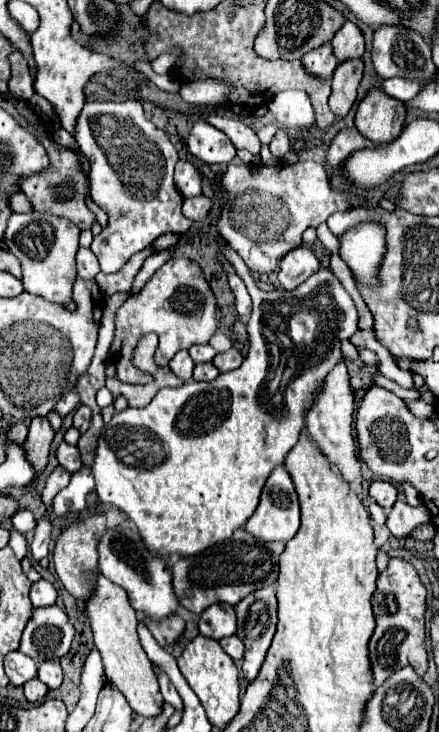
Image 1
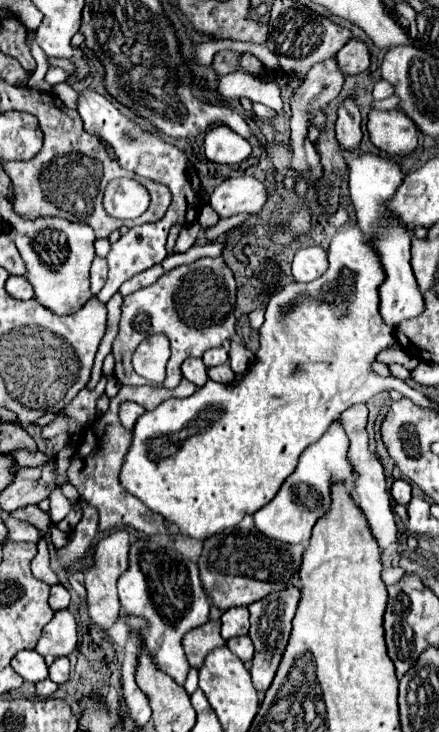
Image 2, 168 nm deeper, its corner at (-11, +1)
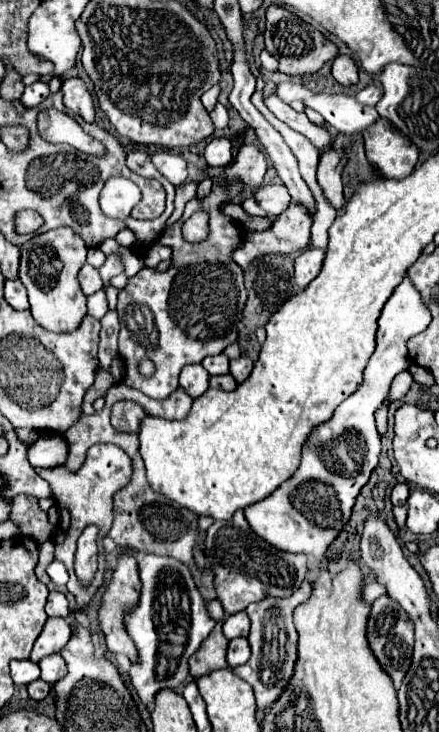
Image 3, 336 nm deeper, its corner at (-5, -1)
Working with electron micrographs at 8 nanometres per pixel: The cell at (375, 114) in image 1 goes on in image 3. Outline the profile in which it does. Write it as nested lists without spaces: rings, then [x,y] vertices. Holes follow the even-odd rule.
[[[380,118],[364,132],[366,158],[378,168],[384,178],[402,180],[414,172],[418,148],[402,136],[386,118]]]

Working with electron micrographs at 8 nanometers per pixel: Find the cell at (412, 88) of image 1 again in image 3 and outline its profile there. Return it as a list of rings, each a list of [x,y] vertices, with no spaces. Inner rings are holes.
[[[368,84],[366,88],[362,88],[358,94],[356,94],[356,100],[360,104],[366,104],[366,106],[376,106],[382,98],[382,88],[378,84]]]

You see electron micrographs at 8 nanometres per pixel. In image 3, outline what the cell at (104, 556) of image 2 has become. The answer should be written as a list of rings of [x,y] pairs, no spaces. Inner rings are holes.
[[[122,554],[118,558],[118,566],[114,568],[114,574],[112,574],[112,582],[108,586],[108,590],[104,592],[104,598],[102,598],[102,608],[98,612],[100,616],[100,628],[104,632],[104,638],[106,638],[106,646],[112,654],[126,654],[130,658],[130,662],[138,662],[138,652],[136,652],[136,646],[132,642],[132,638],[126,634],[126,626],[124,626],[124,614],[126,610],[138,602],[138,590],[140,590],[142,582],[138,578],[138,564],[136,564],[136,558],[134,556],[128,556],[128,554]]]

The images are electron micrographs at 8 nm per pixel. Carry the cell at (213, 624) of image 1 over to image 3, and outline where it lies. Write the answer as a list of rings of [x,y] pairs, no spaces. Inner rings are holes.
[[[238,612],[234,616],[228,616],[224,620],[224,636],[226,638],[240,638],[240,636],[248,636],[250,634],[250,618],[246,612]]]

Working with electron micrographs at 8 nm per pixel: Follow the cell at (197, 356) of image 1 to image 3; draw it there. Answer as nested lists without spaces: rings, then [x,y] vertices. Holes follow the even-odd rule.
[[[226,354],[208,356],[208,358],[204,358],[202,366],[208,370],[210,376],[216,376],[216,374],[228,374],[228,358],[226,358]]]

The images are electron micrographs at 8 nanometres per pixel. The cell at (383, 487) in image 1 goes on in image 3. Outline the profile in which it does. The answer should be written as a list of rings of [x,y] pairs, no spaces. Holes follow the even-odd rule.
[[[396,484],[396,486],[392,488],[392,496],[390,496],[390,500],[392,500],[394,506],[404,506],[406,500],[408,500],[408,494],[410,494],[408,484]]]

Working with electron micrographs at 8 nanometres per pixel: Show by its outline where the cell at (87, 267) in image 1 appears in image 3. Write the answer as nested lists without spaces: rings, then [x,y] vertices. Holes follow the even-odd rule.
[[[84,264],[84,266],[80,268],[78,280],[80,280],[80,286],[82,286],[82,290],[84,290],[86,296],[98,292],[98,290],[104,286],[104,282],[102,282],[98,270],[96,270],[94,266],[90,266],[90,264]]]

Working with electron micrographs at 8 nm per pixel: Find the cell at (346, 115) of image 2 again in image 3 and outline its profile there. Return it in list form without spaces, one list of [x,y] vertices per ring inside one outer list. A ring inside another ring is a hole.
[[[330,150],[330,152],[322,154],[320,164],[318,164],[318,176],[316,176],[318,184],[320,184],[322,192],[324,192],[324,198],[336,210],[342,210],[344,204],[346,204],[344,192],[342,192],[342,180],[340,180],[344,162],[346,162],[346,158],[342,156],[342,152]]]

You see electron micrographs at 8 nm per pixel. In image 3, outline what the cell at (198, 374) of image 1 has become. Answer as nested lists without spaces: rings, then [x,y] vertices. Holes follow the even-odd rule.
[[[226,374],[226,376],[212,376],[210,378],[210,388],[214,388],[214,390],[232,392],[236,386],[238,386],[238,382],[230,374]]]

